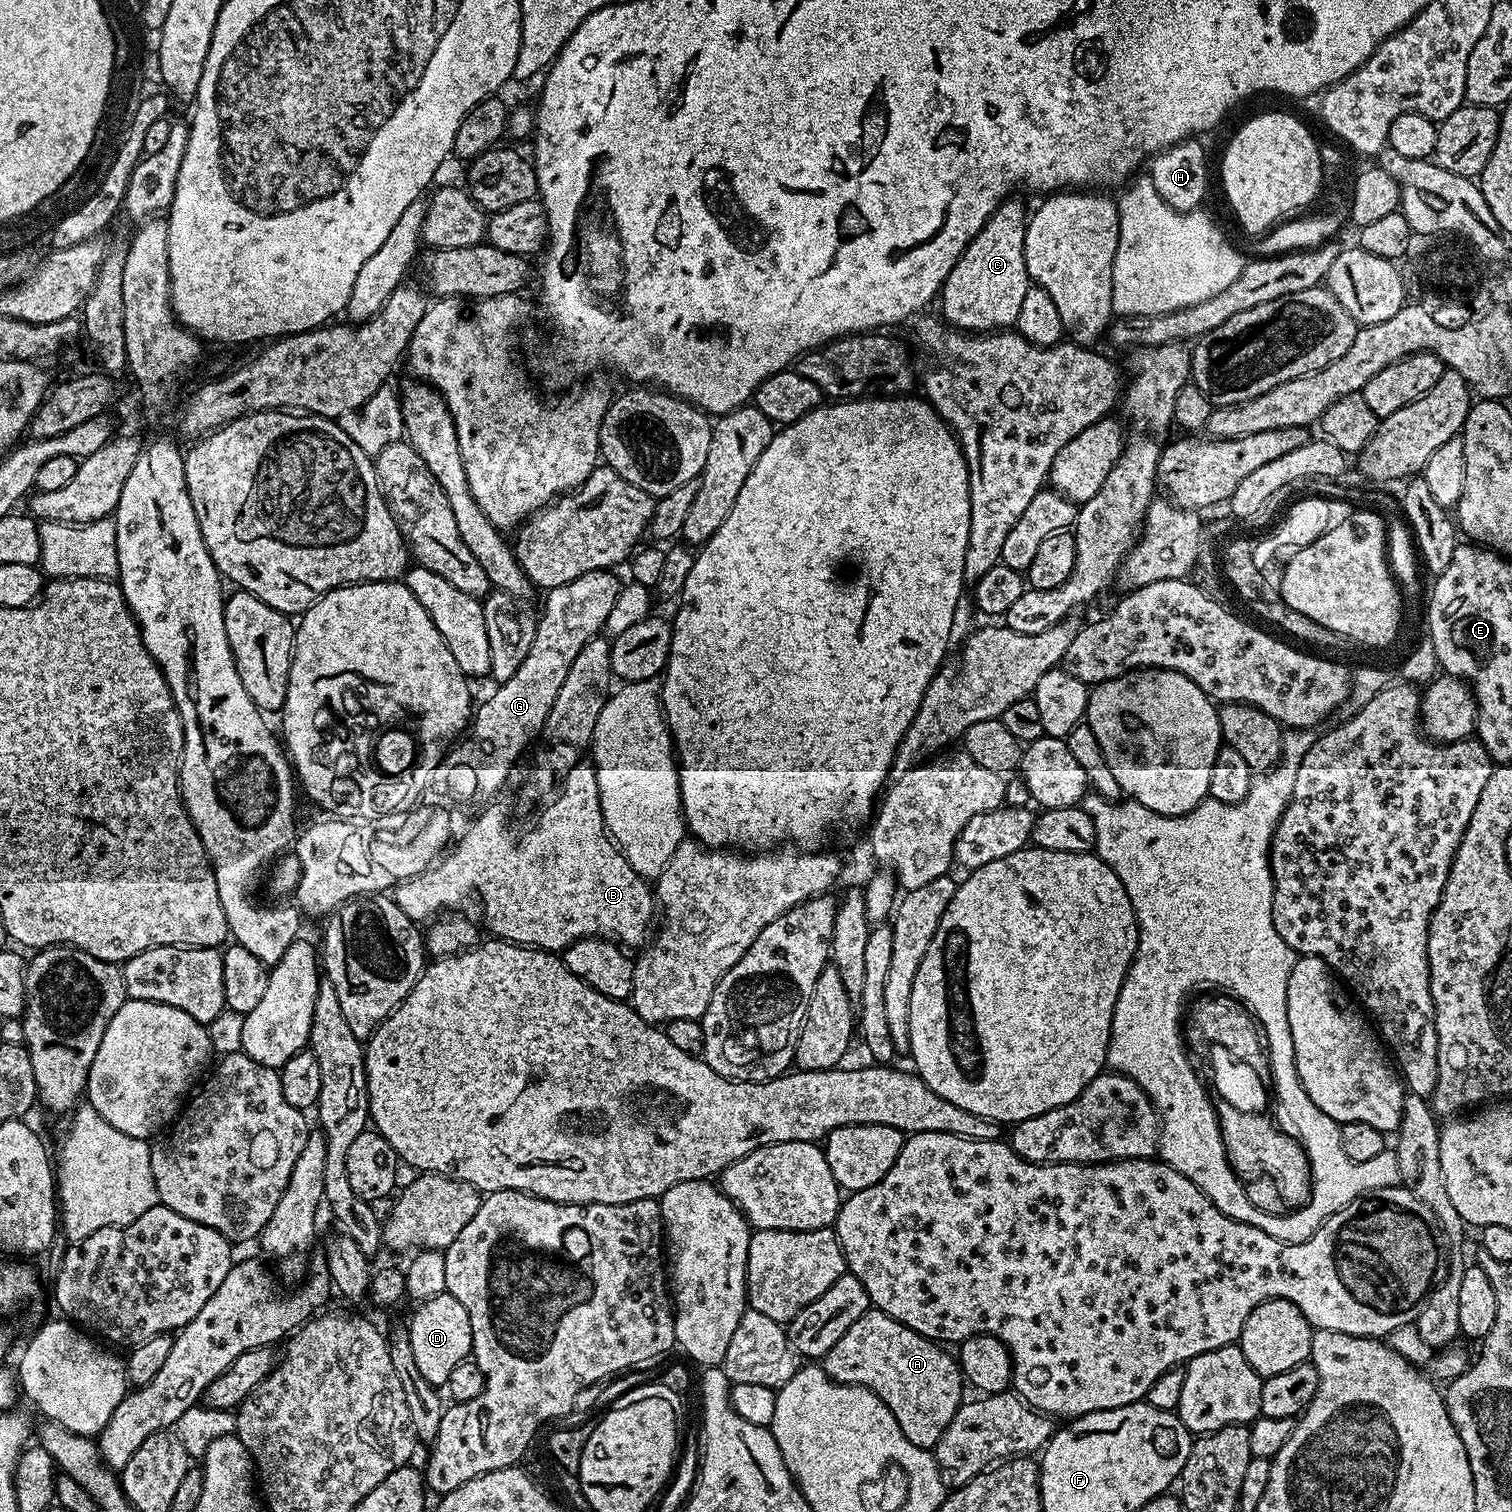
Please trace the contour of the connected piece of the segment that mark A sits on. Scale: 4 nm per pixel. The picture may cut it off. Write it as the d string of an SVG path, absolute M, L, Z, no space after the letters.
M869 1307L868 1312L862 1314L862 1318L858 1318L858 1322L854 1322L854 1326L850 1326L850 1330L846 1330L846 1334L842 1334L842 1338L838 1338L838 1342L834 1342L834 1346L830 1346L830 1350L822 1358L822 1367L826 1375L834 1382L858 1386L859 1388L869 1388L869 1390L892 1411L894 1414L894 1422L898 1422L902 1434L906 1434L906 1438L910 1442L914 1442L914 1446L932 1450L935 1449L938 1438L942 1438L946 1426L950 1426L950 1418L954 1418L954 1414L959 1410L962 1401L965 1399L964 1388L966 1389L966 1381L961 1373L957 1357L953 1355L953 1353L951 1356L950 1353L943 1352L940 1348L943 1347L941 1347L937 1341L928 1340L922 1334L910 1330L910 1326L906 1326L902 1322L890 1318L885 1312L880 1312L876 1308Z

